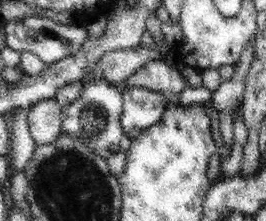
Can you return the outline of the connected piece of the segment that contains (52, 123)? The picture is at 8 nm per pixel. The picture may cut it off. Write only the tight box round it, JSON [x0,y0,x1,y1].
[27,98,63,145]

